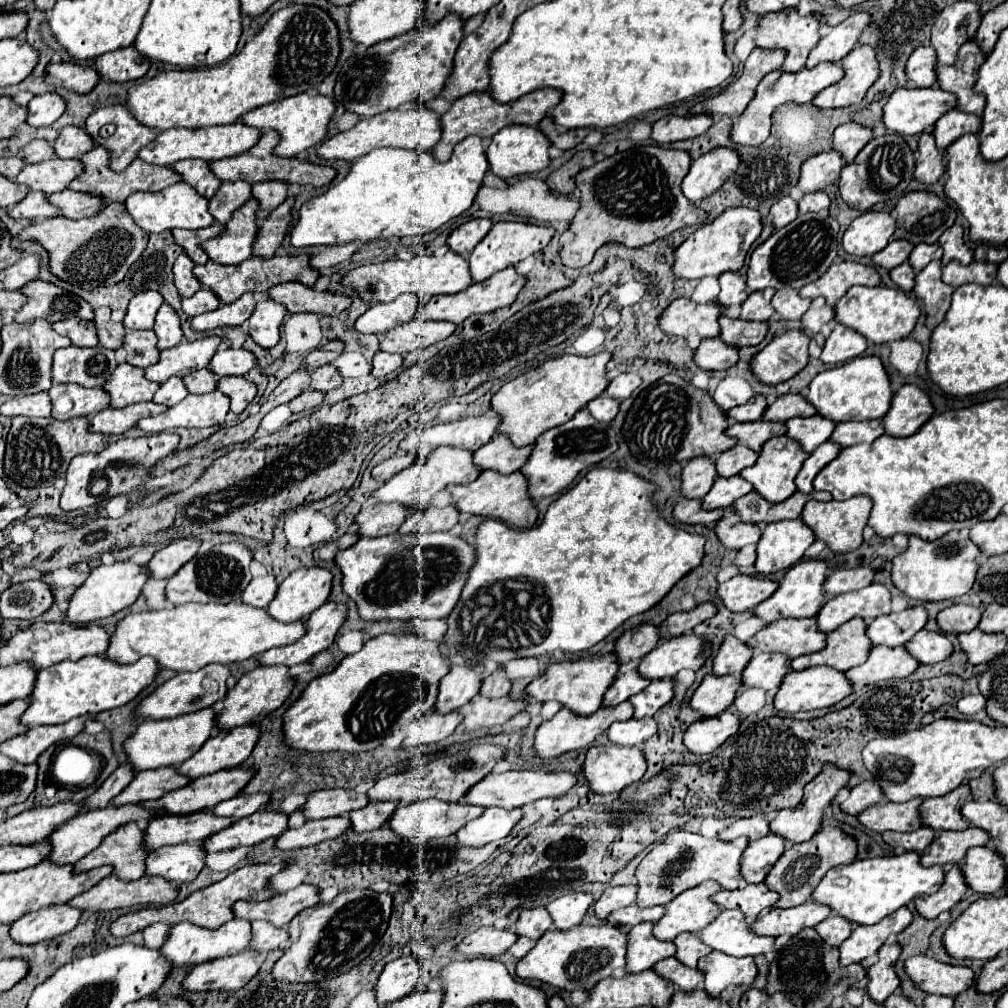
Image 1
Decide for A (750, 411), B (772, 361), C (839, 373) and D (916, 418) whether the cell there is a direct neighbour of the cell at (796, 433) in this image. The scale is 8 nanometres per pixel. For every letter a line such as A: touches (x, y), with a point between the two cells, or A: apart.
A: apart
B: apart
C: touches (827, 417)
D: apart

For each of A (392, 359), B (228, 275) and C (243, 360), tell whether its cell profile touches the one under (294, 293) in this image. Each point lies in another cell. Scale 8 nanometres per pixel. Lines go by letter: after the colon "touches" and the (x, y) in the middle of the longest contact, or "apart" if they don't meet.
A: apart
B: touches (288, 282)
C: apart

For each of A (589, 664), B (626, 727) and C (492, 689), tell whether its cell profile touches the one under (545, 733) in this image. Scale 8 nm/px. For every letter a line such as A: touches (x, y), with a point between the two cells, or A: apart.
A: touches (581, 714)
B: touches (618, 720)
C: apart

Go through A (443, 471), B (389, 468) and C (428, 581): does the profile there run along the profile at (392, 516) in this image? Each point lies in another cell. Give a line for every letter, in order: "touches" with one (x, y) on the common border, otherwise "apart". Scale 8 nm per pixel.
A: touches (394, 501)
B: apart
C: touches (379, 536)

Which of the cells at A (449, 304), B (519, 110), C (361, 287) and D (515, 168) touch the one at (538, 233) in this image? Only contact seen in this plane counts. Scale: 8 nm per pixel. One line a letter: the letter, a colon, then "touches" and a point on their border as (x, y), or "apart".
A: touches (493, 274)
B: apart
C: touches (469, 270)
D: apart

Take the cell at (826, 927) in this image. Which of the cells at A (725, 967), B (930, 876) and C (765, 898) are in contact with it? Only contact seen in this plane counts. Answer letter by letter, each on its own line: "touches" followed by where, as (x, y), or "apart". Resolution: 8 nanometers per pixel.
A: apart
B: touches (843, 918)
C: apart

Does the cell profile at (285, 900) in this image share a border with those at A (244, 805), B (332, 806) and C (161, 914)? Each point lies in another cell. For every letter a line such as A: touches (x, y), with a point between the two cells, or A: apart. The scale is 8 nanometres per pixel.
A: apart
B: apart
C: touches (249, 900)

